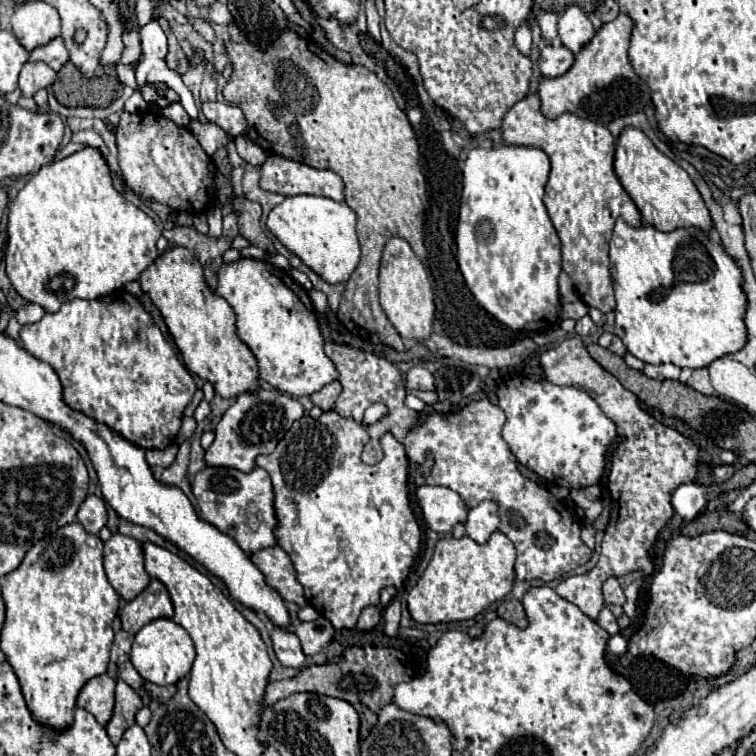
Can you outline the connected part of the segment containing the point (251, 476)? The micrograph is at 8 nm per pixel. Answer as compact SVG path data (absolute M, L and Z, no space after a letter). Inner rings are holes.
M206 467L196 473L192 481L192 493L198 501L200 517L206 523L214 525L218 531L232 537L242 551L254 553L276 545L274 493L270 475L264 469L254 467L250 473L242 473L230 467Z

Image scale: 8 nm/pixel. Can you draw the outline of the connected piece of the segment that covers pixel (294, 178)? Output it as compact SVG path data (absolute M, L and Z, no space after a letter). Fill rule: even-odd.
M270 155L260 167L260 187L284 197L308 193L344 201L344 183L334 171L318 171L280 155Z

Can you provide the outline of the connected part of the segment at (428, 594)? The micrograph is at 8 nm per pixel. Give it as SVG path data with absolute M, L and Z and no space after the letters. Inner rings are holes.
M500 531L492 533L484 545L472 541L468 535L462 539L440 539L424 575L409 591L408 609L412 619L418 623L450 623L476 617L484 607L512 591L514 561L514 543L510 543Z

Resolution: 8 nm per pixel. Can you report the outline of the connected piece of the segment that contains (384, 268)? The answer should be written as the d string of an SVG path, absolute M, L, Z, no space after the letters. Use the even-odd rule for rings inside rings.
M390 237L388 243L384 245L382 251L382 261L380 261L380 305L394 325L394 329L404 337L404 339L416 339L424 341L430 335L430 325L435 318L434 297L432 297L432 287L426 275L426 269L422 261L414 255L410 249L408 241L402 237Z

